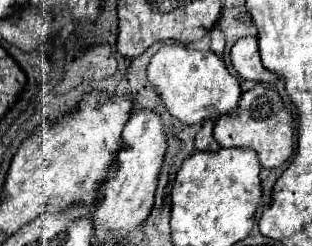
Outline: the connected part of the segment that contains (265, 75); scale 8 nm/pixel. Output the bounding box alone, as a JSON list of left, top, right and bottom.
[232,37,278,83]

